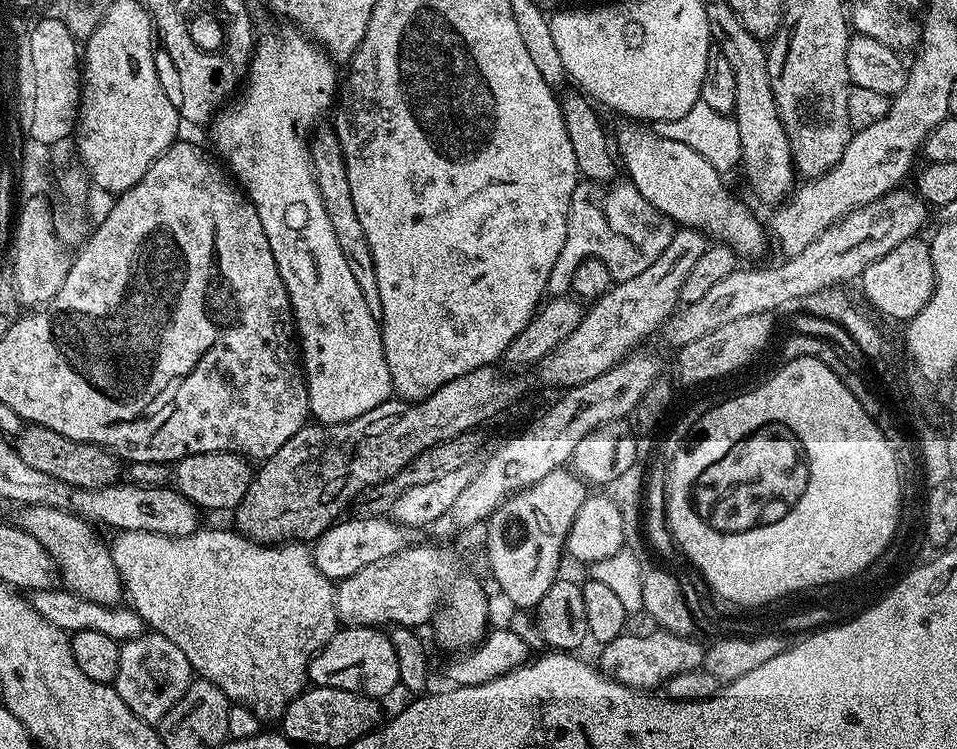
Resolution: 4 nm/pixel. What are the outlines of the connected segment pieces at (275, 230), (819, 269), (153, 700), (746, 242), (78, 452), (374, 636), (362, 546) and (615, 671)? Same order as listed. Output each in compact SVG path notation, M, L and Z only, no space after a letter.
M291 31L268 32L261 40L259 37L242 91L231 101L230 108L226 106L215 113L210 129L220 151L219 159L238 181L254 210L258 210L266 242L270 242L274 262L278 262L278 274L282 274L282 282L292 303L292 314L296 317L298 352L302 357L304 380L308 384L311 419L321 424L341 424L366 414L366 410L374 410L374 406L382 406L382 402L393 395L394 389L386 366L380 322L370 314L370 306L366 306L366 298L362 298L358 281L338 246L338 237L334 235L334 226L330 226L330 214L326 214L312 169L312 153L306 143L308 127L328 107L331 109L337 99L337 65L319 44L299 31Z
M904 188L893 189L886 195L849 212L837 224L831 224L817 240L810 242L806 250L802 250L796 256L787 257L783 261L785 264L780 264L777 268L737 267L736 271L729 274L727 278L722 278L722 282L718 282L699 302L685 304L672 313L672 317L665 321L662 327L665 342L672 347L672 350L679 350L685 348L690 342L698 342L698 338L710 334L710 330L718 330L718 326L726 326L726 322L734 322L734 318L742 318L758 312L772 314L775 313L775 308L780 308L791 300L792 303L799 302L802 298L806 298L806 294L814 294L820 288L844 286L847 280L859 279L866 266L884 257L890 250L894 250L895 246L913 239L919 233L917 232L919 228L923 226L926 211L928 211L927 205L913 191L905 190Z
M148 630L144 635L120 644L118 674L114 681L116 693L147 724L159 722L166 710L170 710L170 706L174 706L174 702L186 694L193 679L194 673L186 654L182 654L182 650L178 650L178 646L174 646L174 642L162 634Z
M624 122L620 133L615 133L614 144L623 171L628 171L627 179L673 225L695 228L713 241L729 244L740 258L760 256L767 250L770 236L765 225L763 228L756 221L755 214L730 189L720 185L722 173L714 170L698 150L690 150L683 142L659 136L651 127L636 122Z
M37 424L25 427L15 437L14 447L16 453L34 470L42 470L42 474L62 478L62 482L78 488L102 488L105 484L115 484L119 477L116 475L119 472L121 475L122 472L121 461L107 448L71 440L54 430L43 428Z
M344 626L310 662L309 681L317 688L341 688L385 698L400 684L398 657L387 631L376 626Z
M361 516L348 519L344 518L331 524L314 541L314 555L318 570L322 570L322 574L326 574L326 578L330 578L333 582L350 578L350 574L358 574L358 570L366 570L366 566L374 566L409 547L409 529L390 518Z
M651 630L645 636L625 634L614 638L614 642L603 645L598 667L610 680L625 684L628 688L656 690L667 685L671 676L684 674L695 668L704 667L705 645L692 636L679 636L673 632Z

